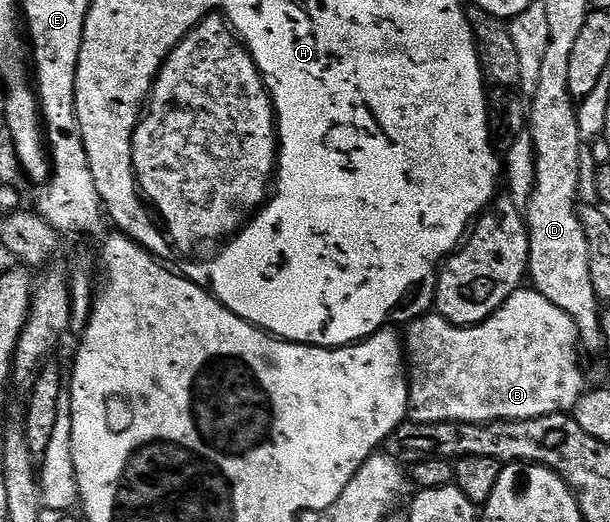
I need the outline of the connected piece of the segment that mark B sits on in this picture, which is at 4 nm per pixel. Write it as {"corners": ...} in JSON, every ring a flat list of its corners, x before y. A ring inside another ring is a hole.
{"corners":[[523,286,517,292,512,293,507,300,496,309,491,316,479,324,459,326,449,324,443,316,431,314,414,320,404,332,404,352,408,357,408,387,410,390,409,419,416,424,491,424,497,420,527,420,528,418,540,418,553,412,569,413,576,406,576,402,587,391,586,376,578,365,578,352,580,353,580,341,576,322,560,306,552,306,544,294,534,291,533,287]]}

